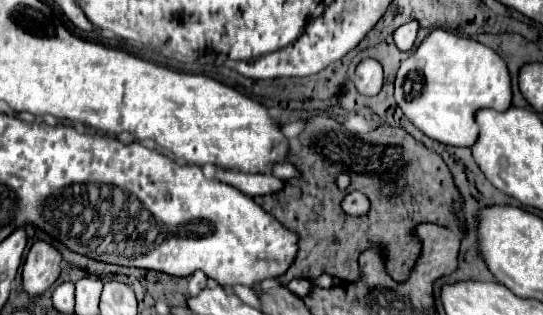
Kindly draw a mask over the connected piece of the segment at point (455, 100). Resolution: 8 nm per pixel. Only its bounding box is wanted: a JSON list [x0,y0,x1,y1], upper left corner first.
[394,28,512,148]

